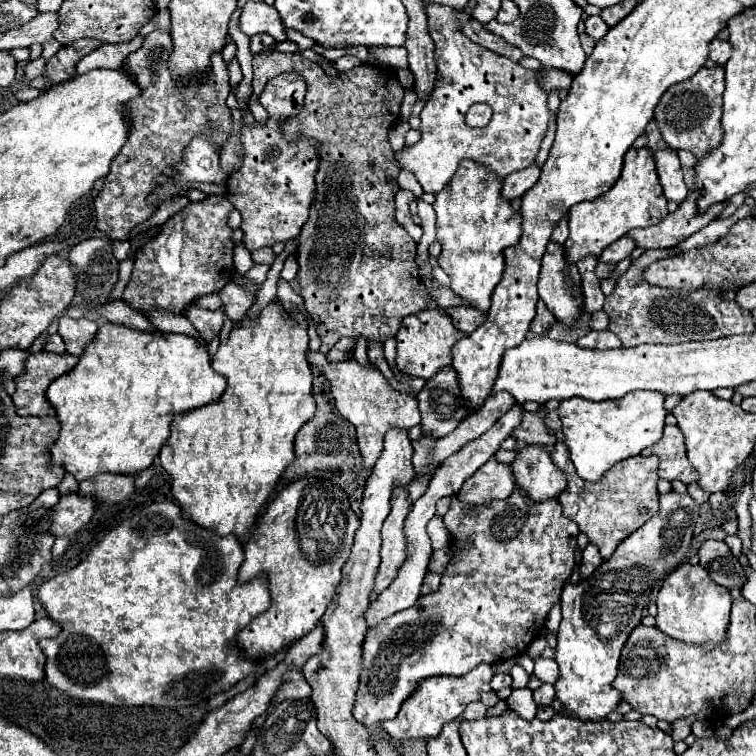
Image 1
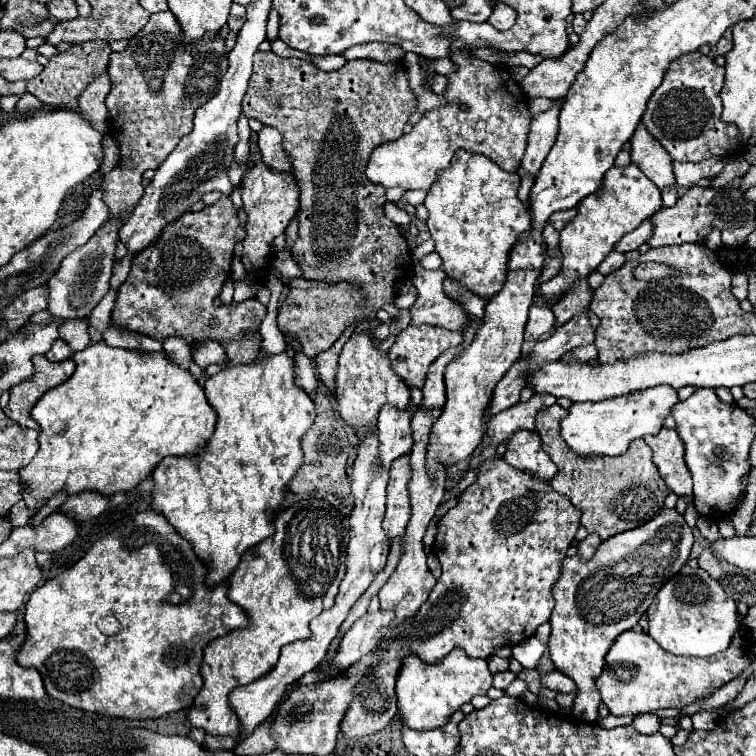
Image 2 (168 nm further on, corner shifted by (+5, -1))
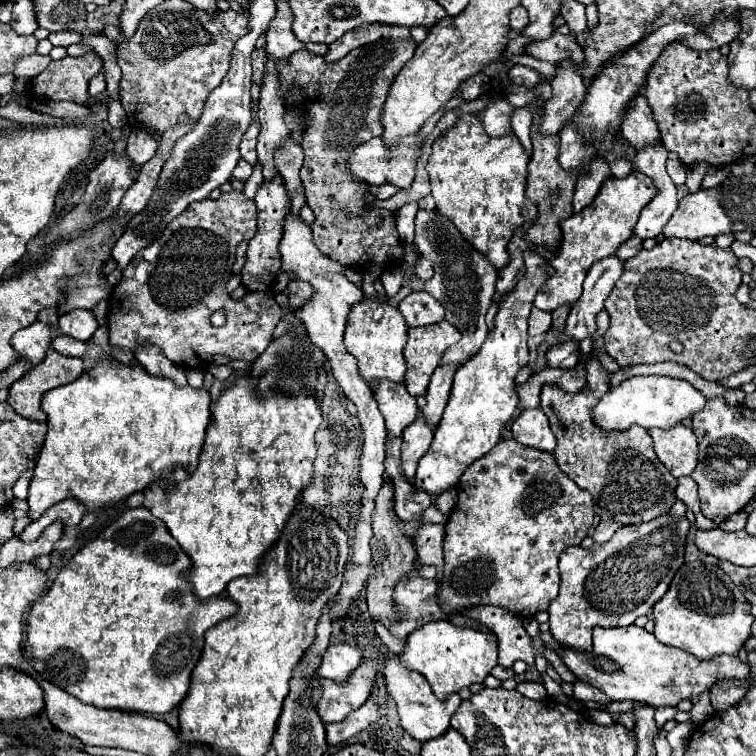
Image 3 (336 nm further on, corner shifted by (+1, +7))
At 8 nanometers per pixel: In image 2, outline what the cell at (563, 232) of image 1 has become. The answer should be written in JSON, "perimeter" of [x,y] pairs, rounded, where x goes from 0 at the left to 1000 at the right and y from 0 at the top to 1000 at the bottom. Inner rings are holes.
{"perimeter":[[[750,276],[750,279],[737,279],[737,282],[731,282],[729,287],[726,287],[726,295],[737,303],[737,306],[742,306],[758,287],[763,284],[763,276]]]}

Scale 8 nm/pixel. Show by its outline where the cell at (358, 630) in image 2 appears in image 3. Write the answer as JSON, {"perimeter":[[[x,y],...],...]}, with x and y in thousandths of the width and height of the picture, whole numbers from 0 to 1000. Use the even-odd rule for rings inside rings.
{"perimeter":[[[454,848],[454,851],[435,853],[427,869],[427,880],[422,882],[419,890],[425,896],[454,903],[467,890],[467,885],[478,877],[480,866],[483,858],[472,848]]]}

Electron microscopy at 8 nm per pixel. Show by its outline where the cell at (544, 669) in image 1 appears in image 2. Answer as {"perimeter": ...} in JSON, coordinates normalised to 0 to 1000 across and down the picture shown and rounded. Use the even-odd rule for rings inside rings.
{"perimeter":[[[729,888],[729,890],[724,890],[724,893],[716,893],[716,901],[718,901],[721,909],[726,909],[726,911],[731,911],[731,914],[737,914],[737,917],[753,917],[753,919],[758,919],[758,922],[761,922],[761,917],[763,917],[761,901],[753,898],[750,893],[745,893],[742,888]]]}

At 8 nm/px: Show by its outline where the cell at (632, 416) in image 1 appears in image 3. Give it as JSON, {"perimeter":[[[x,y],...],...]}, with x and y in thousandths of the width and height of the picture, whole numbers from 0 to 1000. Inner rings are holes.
{"perimeter":[[[853,496],[853,499],[835,499],[816,512],[808,512],[792,533],[782,541],[784,560],[798,573],[811,570],[829,570],[835,562],[848,562],[853,567],[874,565],[885,567],[896,562],[901,554],[914,552],[917,546],[927,544],[933,536],[933,525],[922,517],[914,507],[893,499],[872,499],[872,496]]]}

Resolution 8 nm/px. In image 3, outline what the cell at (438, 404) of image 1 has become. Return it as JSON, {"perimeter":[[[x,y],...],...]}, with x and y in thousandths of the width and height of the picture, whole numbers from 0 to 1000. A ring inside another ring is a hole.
{"perimeter":[[[552,279],[549,324],[560,340],[567,340],[575,348],[575,364],[562,374],[562,385],[586,401],[591,422],[604,435],[626,435],[612,440],[610,451],[597,456],[583,472],[583,483],[610,483],[636,462],[644,446],[642,414],[655,390],[657,358],[639,337],[623,329],[623,324],[607,311],[599,295],[594,295],[594,290],[581,284],[578,279]]]}

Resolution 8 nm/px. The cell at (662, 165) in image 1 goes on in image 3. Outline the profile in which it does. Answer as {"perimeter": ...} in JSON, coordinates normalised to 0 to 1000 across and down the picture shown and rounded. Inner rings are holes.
{"perimeter":[[[843,126],[835,134],[821,165],[821,179],[829,189],[835,189],[840,200],[848,200],[848,194],[858,194],[858,189],[874,189],[872,168],[851,126]]]}

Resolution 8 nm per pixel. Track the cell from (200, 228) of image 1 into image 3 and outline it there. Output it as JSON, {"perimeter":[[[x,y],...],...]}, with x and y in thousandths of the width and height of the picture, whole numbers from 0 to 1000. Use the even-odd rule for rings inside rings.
{"perimeter":[[[311,253],[295,255],[287,266],[258,266],[237,287],[231,287],[216,306],[216,311],[184,332],[173,348],[165,353],[160,372],[149,380],[144,396],[144,454],[176,464],[187,454],[205,454],[213,464],[239,485],[276,485],[284,467],[295,467],[303,475],[337,478],[361,448],[364,430],[372,422],[372,406],[357,386],[328,386],[320,397],[303,393],[298,374],[306,364],[306,351],[311,348],[311,327],[332,316],[340,306],[340,276],[337,266],[321,261]],[[287,409],[298,409],[298,433],[282,433],[276,417]]]}

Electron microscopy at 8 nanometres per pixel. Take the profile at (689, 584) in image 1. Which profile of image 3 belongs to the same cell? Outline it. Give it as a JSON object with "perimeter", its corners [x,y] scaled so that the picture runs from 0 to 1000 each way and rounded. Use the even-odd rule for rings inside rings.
{"perimeter":[[[925,739],[898,750],[885,782],[869,800],[864,800],[864,816],[864,837],[874,851],[898,856],[925,872],[940,872],[951,864],[972,866],[993,843],[993,824],[999,819],[991,811],[988,792],[980,787],[964,761],[946,747],[933,747]]]}

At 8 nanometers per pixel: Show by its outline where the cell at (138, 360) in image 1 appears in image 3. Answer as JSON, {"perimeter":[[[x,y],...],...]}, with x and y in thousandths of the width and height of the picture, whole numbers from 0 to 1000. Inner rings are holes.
{"perimeter":[[[136,475],[97,507],[62,517],[54,528],[54,541],[62,546],[62,575],[38,642],[38,684],[49,689],[60,673],[89,657],[107,663],[115,676],[134,673],[179,649],[189,649],[213,623],[229,615],[247,615],[250,623],[255,623],[266,602],[274,565],[282,554],[276,536],[279,520],[274,515],[255,515],[253,509],[234,512],[226,501],[200,499],[181,478],[165,483]]]}

